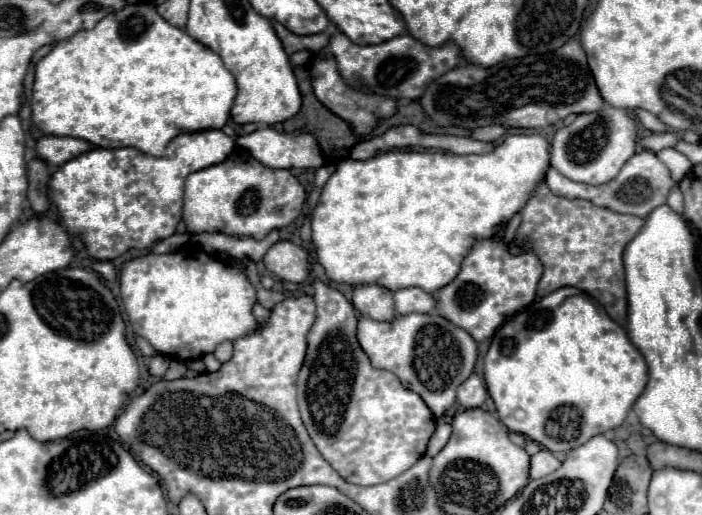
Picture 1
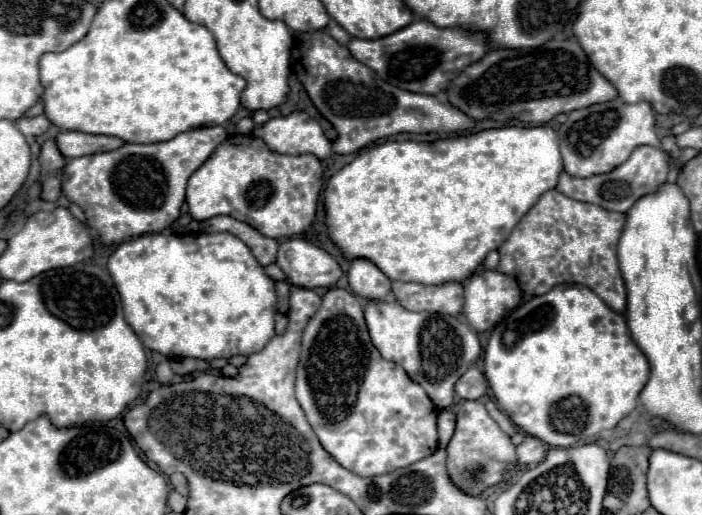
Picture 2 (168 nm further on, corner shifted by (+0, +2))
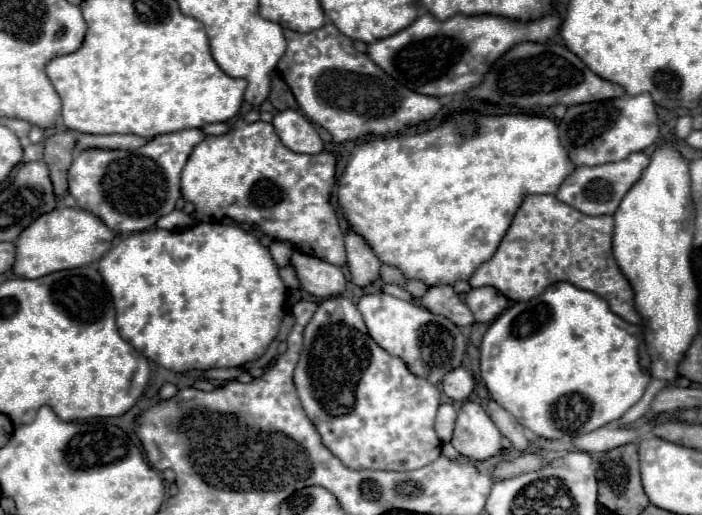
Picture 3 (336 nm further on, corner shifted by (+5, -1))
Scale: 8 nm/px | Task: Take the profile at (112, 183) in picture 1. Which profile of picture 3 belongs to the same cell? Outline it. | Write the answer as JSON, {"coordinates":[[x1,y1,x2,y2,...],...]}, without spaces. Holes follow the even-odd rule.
{"coordinates":[[184,129,158,135,134,151,78,151,68,169,68,193,80,209,96,215,116,233,146,231,160,217,174,211,180,199,180,173,194,147,204,139,206,133,202,129]]}

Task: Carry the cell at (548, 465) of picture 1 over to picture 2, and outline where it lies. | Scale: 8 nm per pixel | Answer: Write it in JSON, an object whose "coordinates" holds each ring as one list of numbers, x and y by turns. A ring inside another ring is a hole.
{"coordinates":[[525,436,525,440,517,446,517,462,523,466,541,462,545,454,547,454,547,446,535,436]]}

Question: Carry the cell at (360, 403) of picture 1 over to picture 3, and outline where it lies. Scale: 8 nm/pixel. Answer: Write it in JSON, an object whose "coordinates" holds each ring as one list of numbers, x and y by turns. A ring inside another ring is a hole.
{"coordinates":[[342,295,324,299,306,325,300,361,294,371,294,385,302,409,316,425,322,443,350,469,410,471,440,457,440,439,434,433,434,417,440,405,438,387,412,375,402,359,380,349,368,335,356,305]]}

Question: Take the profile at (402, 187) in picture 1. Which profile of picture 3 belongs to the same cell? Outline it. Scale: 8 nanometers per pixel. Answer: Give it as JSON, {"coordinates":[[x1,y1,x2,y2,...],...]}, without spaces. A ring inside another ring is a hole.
{"coordinates":[[464,111,464,113,454,113,450,115,450,119,446,119,440,127,430,129,426,133,416,133,416,135,396,135,396,137,378,137,378,139,370,139,364,141,360,145,356,145,352,149,350,161,338,181,338,205,344,213,344,219,348,221,350,229,354,233,358,233,366,243,372,245,374,253,378,255,378,259,384,265,396,267,402,271,404,279,416,279,422,281,424,285,432,287,432,285,444,285,444,283,456,283,456,281,468,281,474,271,486,263,488,259,492,259,492,255,496,253,506,229,510,227,520,203,524,201,526,195,534,195,534,193,556,193,560,183,574,171,574,165,568,159,568,153,564,151,564,147,560,145,560,137,558,137,558,125,546,117,538,117,538,115,502,115,502,117,486,117,480,113,472,113,472,111]]}

